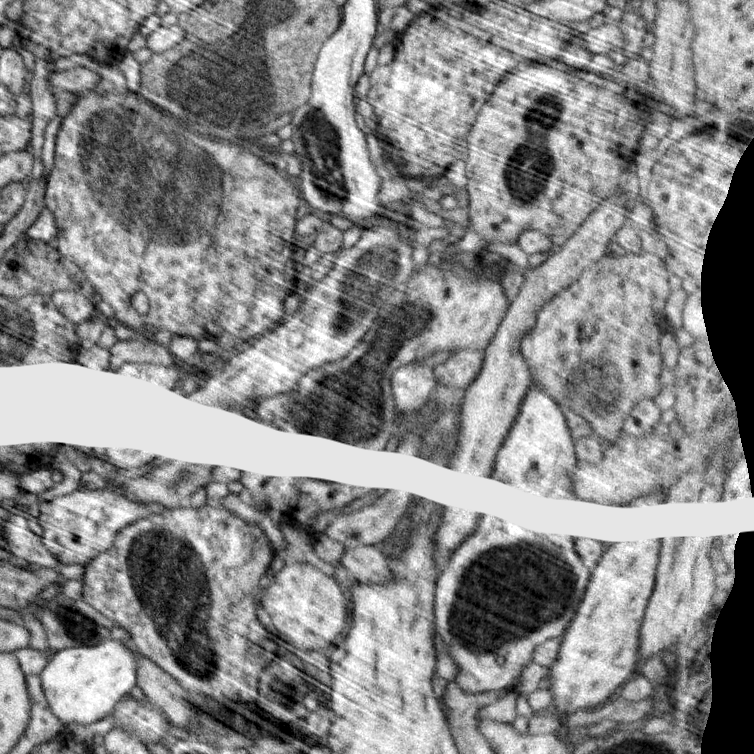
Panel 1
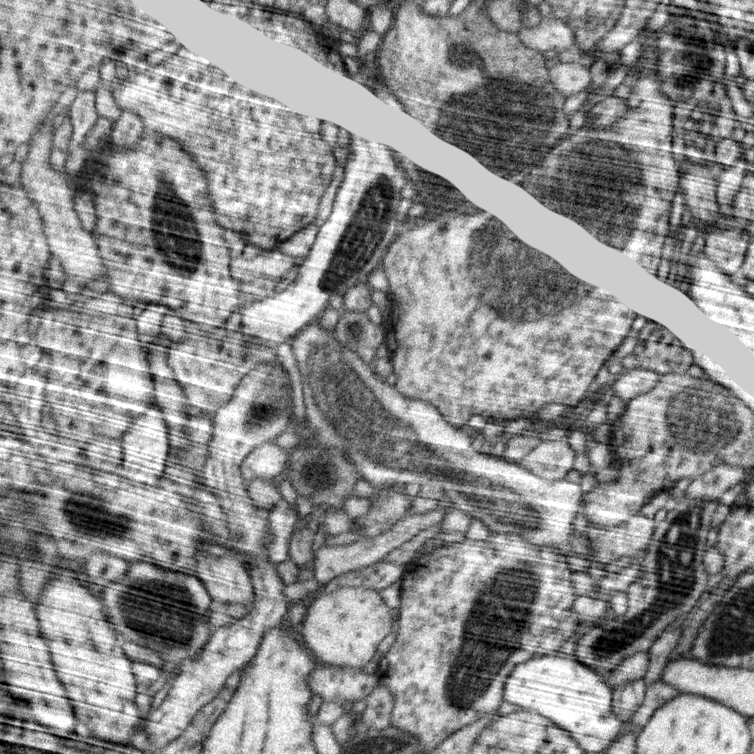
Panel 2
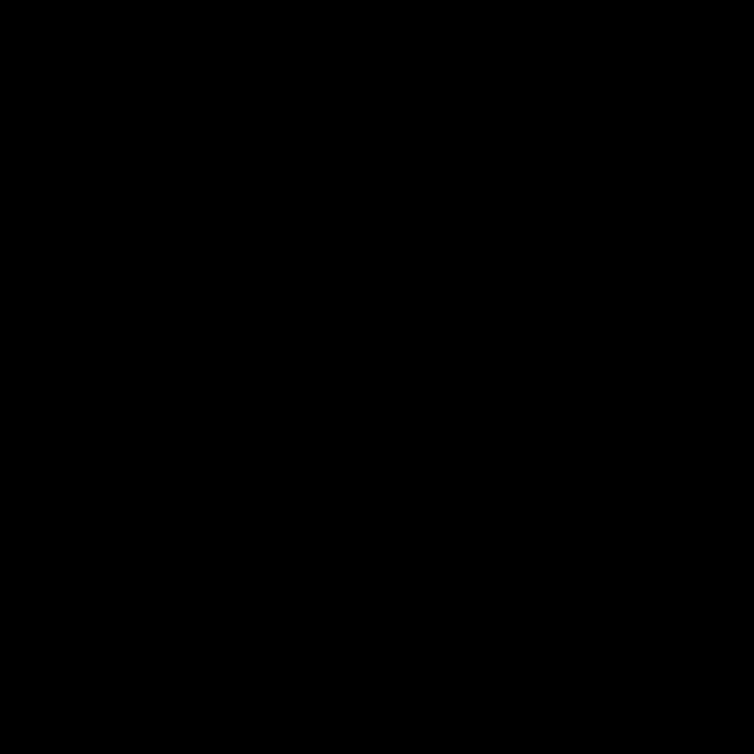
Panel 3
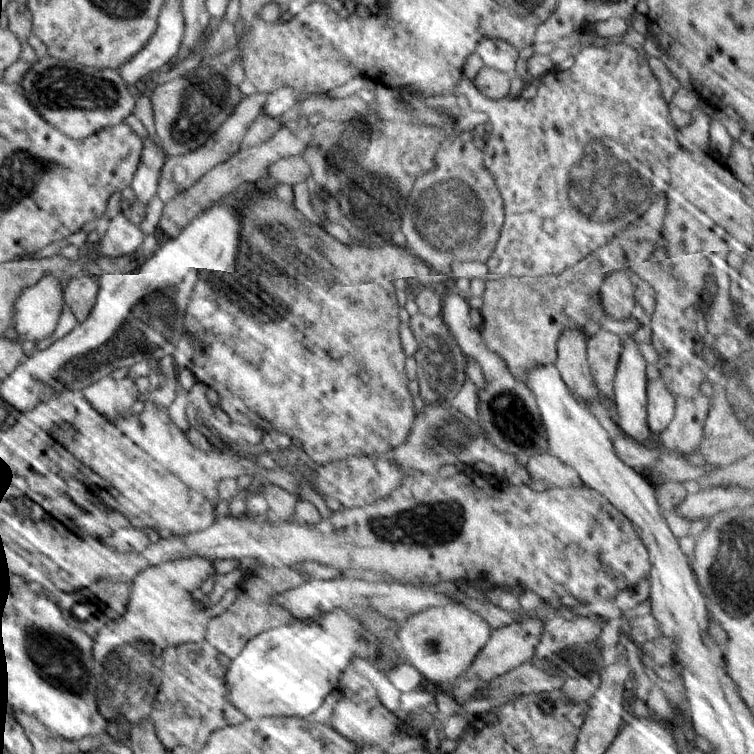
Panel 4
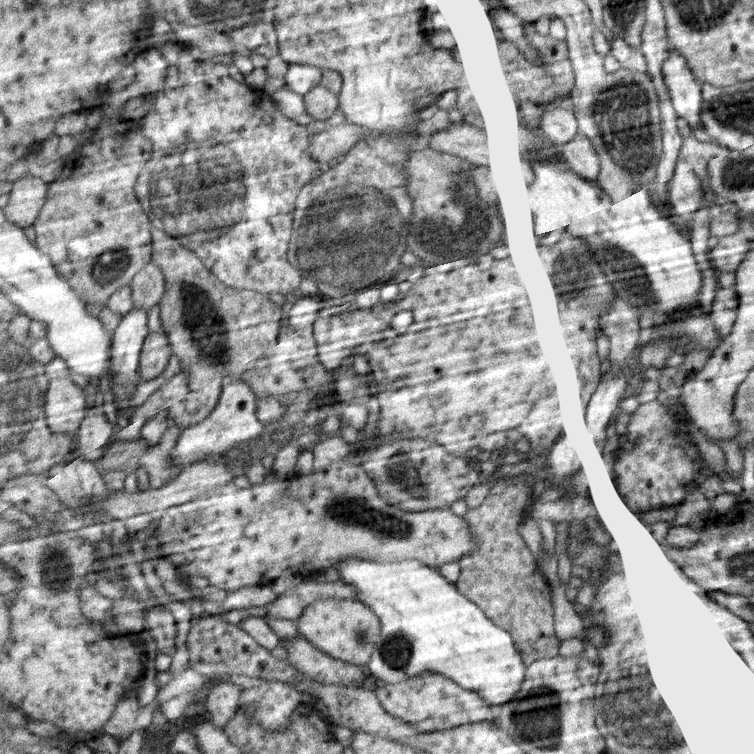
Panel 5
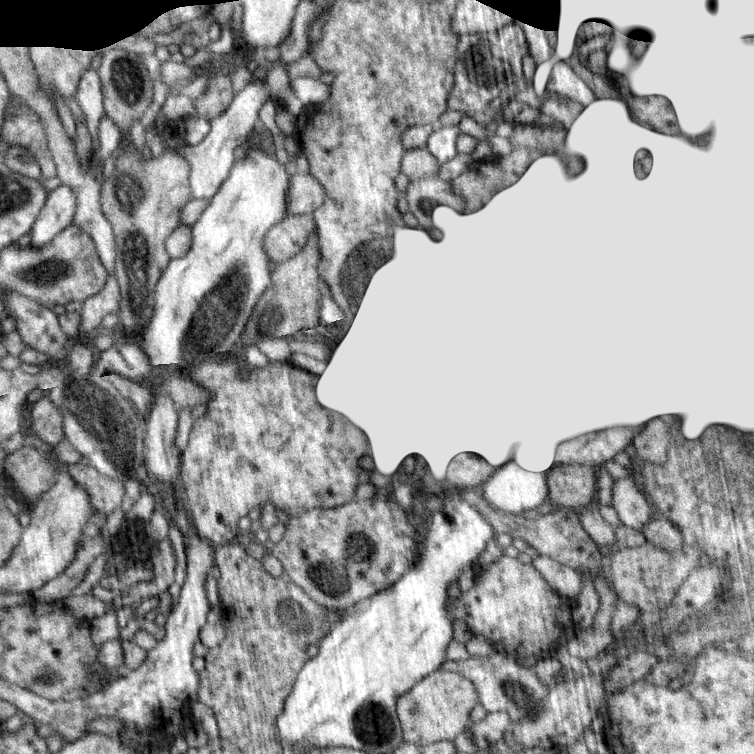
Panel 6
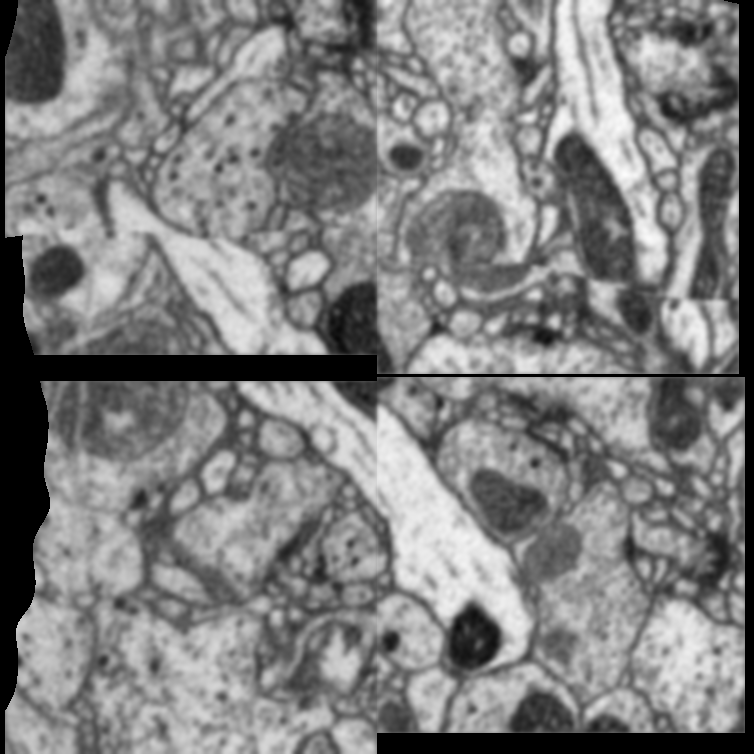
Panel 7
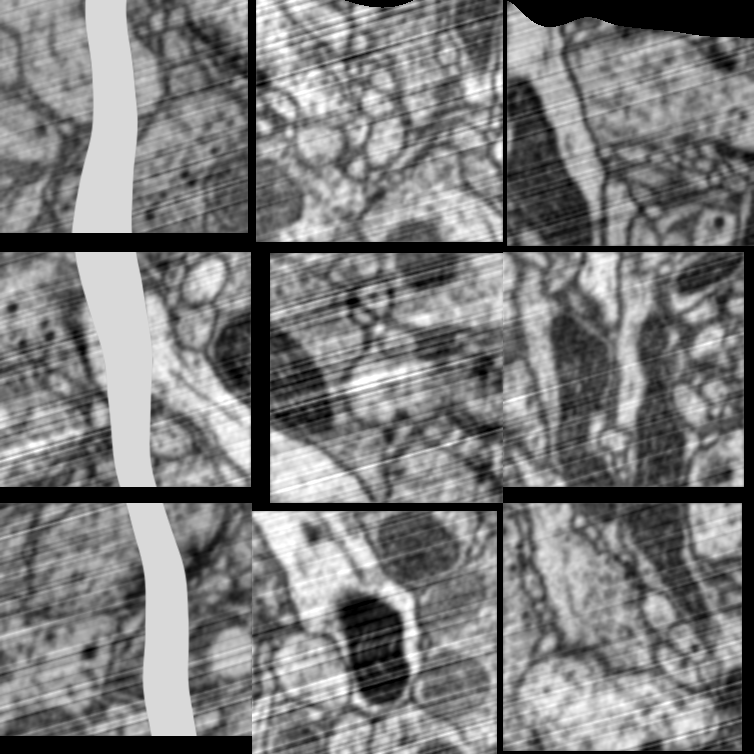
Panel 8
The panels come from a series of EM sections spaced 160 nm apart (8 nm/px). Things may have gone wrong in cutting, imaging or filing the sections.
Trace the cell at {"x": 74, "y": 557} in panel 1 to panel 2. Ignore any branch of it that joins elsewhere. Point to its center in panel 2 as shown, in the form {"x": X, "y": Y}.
{"x": 609, "y": 545}

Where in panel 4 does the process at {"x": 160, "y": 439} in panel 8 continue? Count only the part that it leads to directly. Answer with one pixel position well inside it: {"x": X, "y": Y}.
{"x": 570, "y": 346}

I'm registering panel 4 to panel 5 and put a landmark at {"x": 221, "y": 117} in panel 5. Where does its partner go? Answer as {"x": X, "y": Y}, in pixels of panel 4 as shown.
{"x": 580, "y": 103}

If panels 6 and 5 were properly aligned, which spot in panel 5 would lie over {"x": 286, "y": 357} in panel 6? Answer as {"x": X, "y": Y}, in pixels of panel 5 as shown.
{"x": 471, "y": 272}

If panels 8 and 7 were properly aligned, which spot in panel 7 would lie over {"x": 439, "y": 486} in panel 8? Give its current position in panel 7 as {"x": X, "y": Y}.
{"x": 507, "y": 447}

